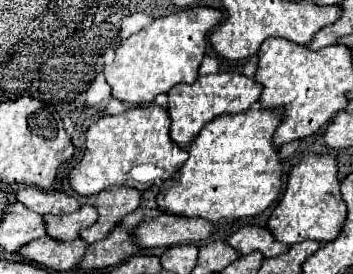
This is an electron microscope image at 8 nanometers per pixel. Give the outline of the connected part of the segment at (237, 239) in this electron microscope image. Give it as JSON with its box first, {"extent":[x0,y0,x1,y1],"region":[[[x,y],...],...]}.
{"extent":[228,225,290,257],"region":[[[246,225],[240,227],[230,239],[228,243],[238,249],[242,255],[252,253],[252,251],[260,251],[264,257],[274,257],[284,253],[290,245],[280,243],[272,231],[268,227],[258,227],[258,225]]]}

